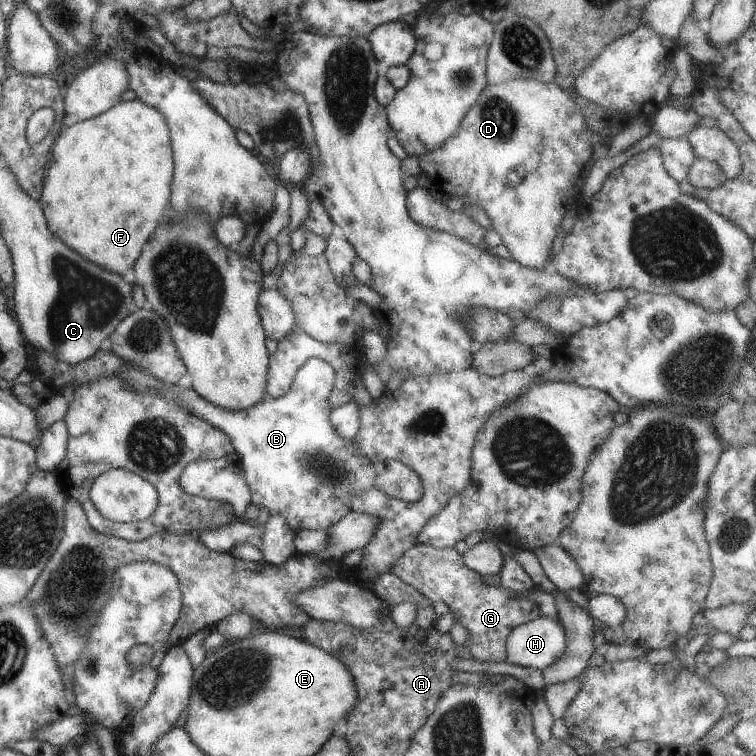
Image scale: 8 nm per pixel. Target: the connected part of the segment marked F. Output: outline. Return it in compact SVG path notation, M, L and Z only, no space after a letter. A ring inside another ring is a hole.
M138 99L120 101L98 116L65 126L51 154L38 200L50 232L90 262L129 277L146 240L152 238L169 206L174 159L167 120Z

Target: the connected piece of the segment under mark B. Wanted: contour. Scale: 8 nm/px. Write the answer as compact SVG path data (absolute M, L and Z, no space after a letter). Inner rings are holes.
M39 349L36 351L36 364L52 380L49 384L52 389L55 389L56 394L61 394L60 388L66 384L73 384L73 387L76 388L103 376L118 375L132 388L143 393L158 393L167 399L172 399L194 414L206 419L212 426L223 430L239 454L241 467L251 494L251 502L259 508L268 508L271 515L280 514L283 516L294 532L300 529L329 529L352 511L351 504L355 496L368 491L371 487L378 487L385 495L404 502L419 500L423 493L420 477L406 464L391 459L371 465L362 453L357 453L354 441L346 440L337 433L329 419L332 408L328 402L335 381L335 372L332 366L323 360L308 359L294 375L291 387L284 396L277 399L267 396L254 407L243 411L229 411L204 400L194 389L190 388L187 382L176 385L165 383L149 373L133 367L130 363L126 363L112 351L99 349L90 358L73 365L58 360L50 353Z

